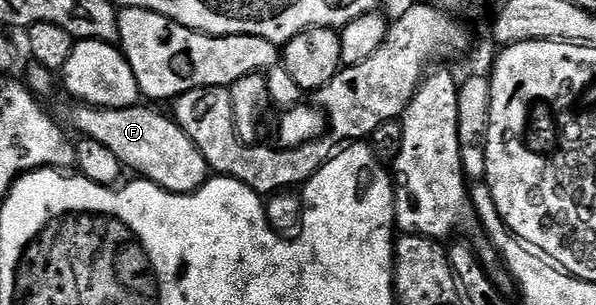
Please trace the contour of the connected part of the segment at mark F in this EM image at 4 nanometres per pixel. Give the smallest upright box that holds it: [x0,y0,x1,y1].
[70,105,200,195]

